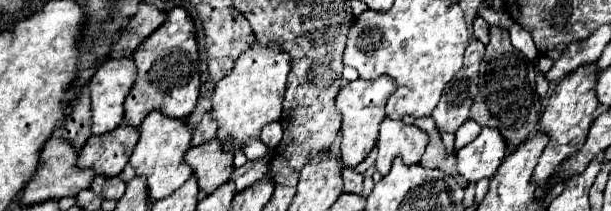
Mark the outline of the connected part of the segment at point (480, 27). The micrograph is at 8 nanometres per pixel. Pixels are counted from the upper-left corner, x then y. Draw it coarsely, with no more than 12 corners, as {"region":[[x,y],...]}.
{"region":[[483,17],[473,23],[473,35],[489,43],[489,23]]}

